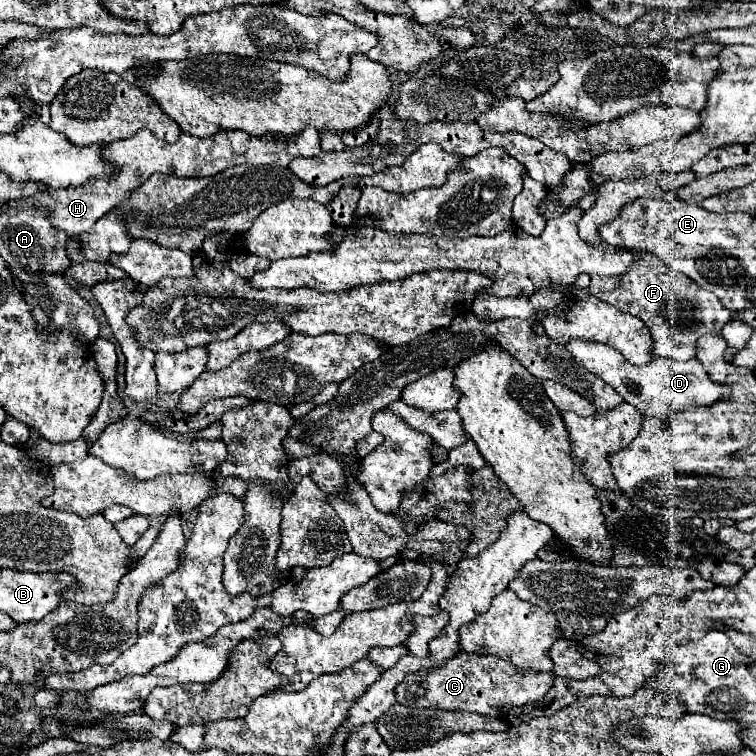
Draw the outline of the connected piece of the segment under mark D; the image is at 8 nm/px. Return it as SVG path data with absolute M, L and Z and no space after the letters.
M570 339L566 343L566 349L572 353L572 357L590 373L612 385L626 403L634 405L642 415L654 415L662 419L662 431L668 431L668 419L672 413L682 411L686 405L712 405L720 399L726 399L730 391L726 387L720 387L710 381L708 373L704 371L702 363L698 359L690 359L684 363L678 363L674 359L666 357L652 357L648 365L636 367L628 363L616 349L596 343L596 341L584 341L584 339Z

